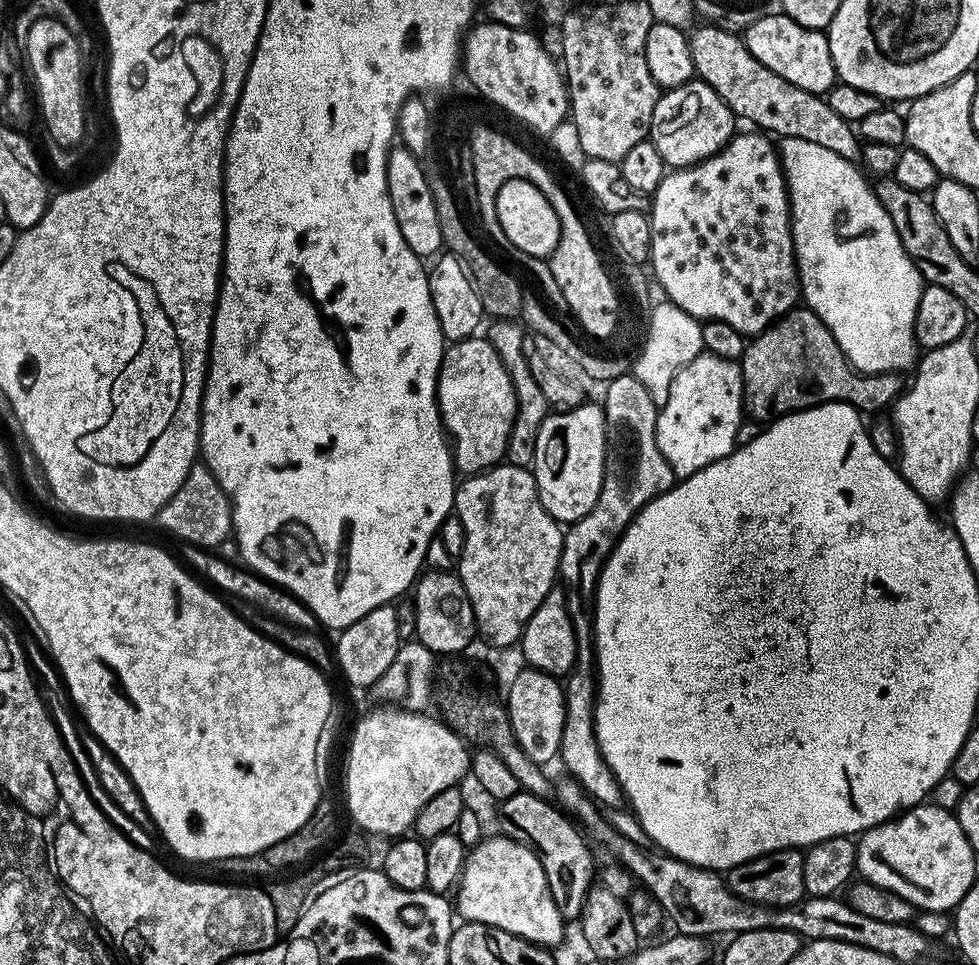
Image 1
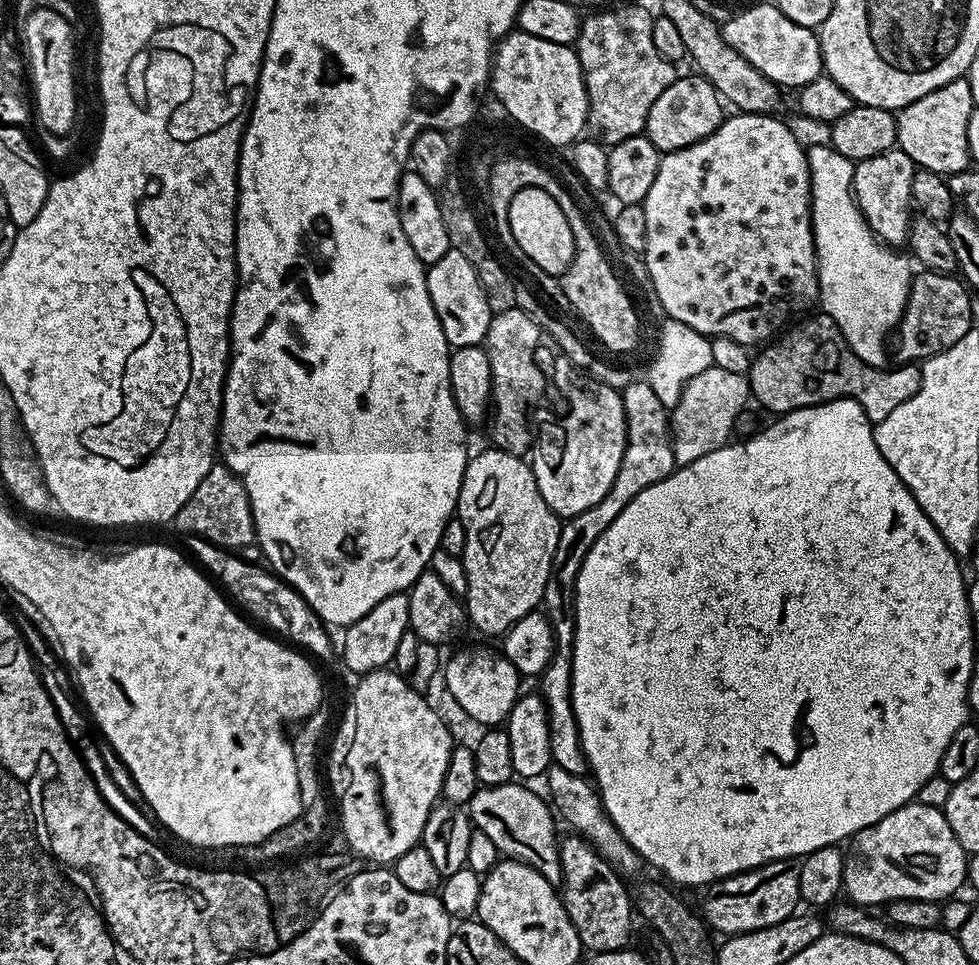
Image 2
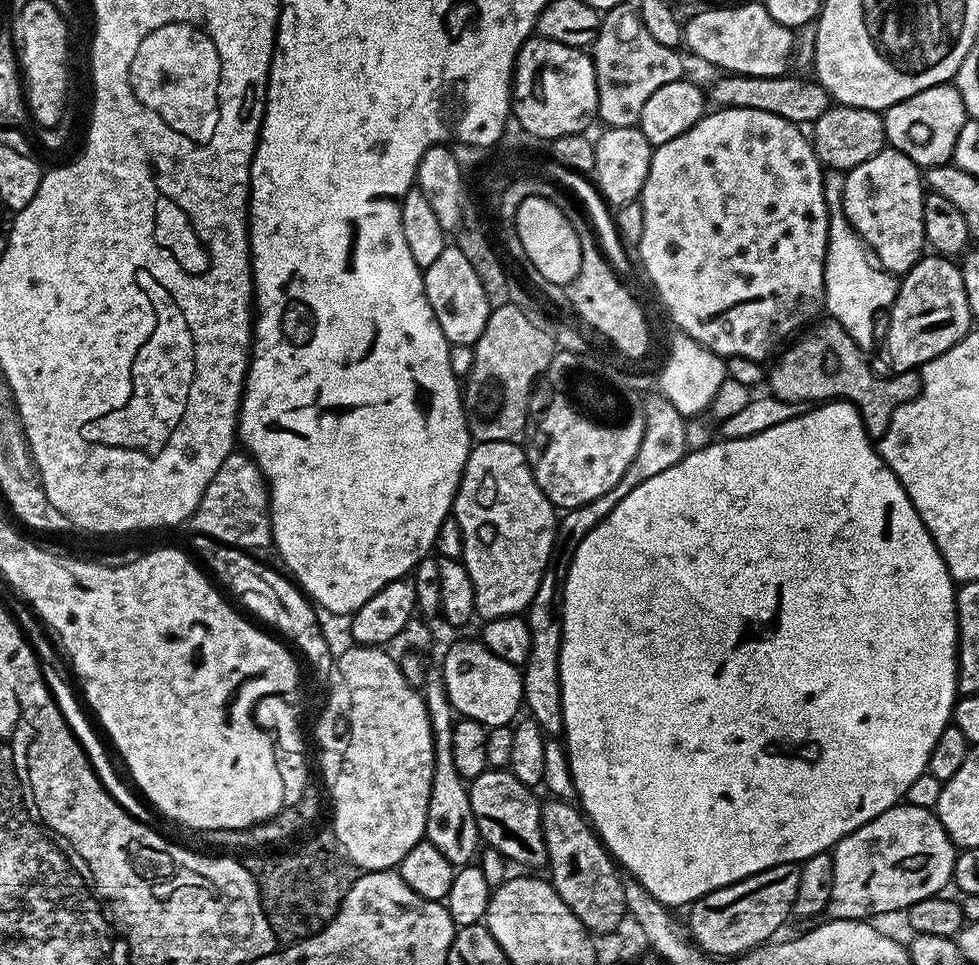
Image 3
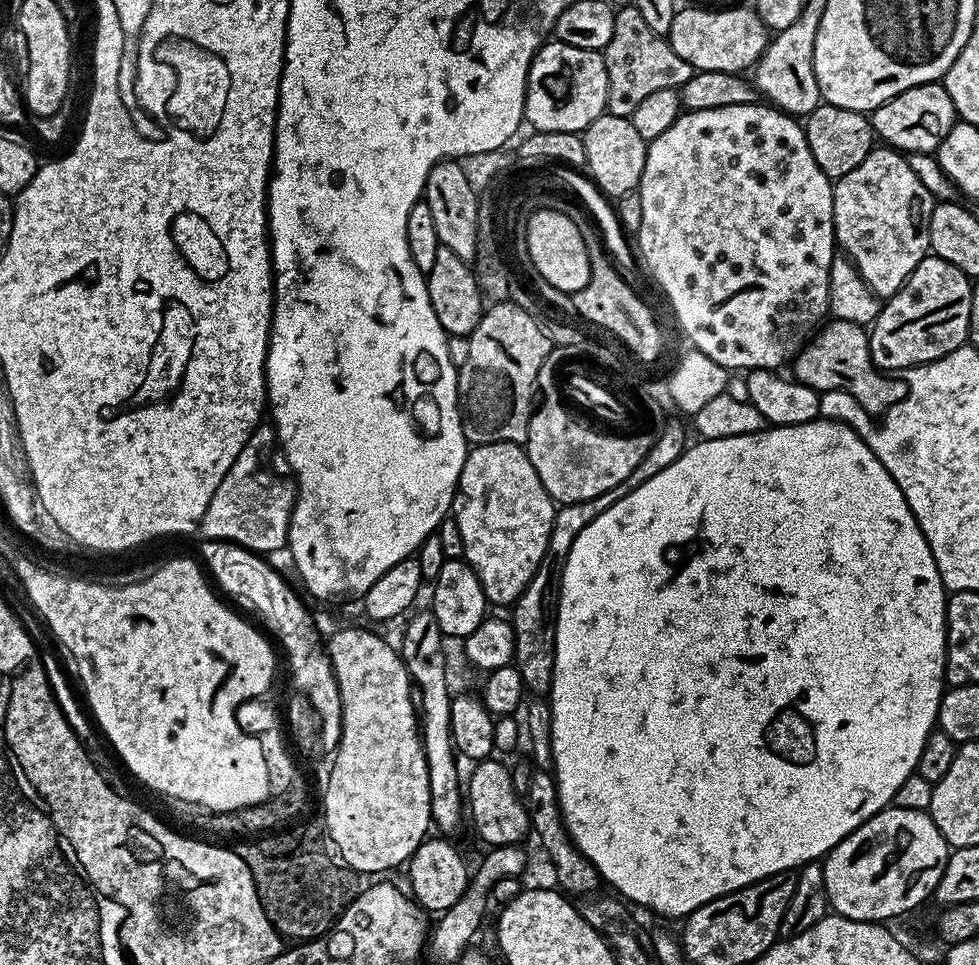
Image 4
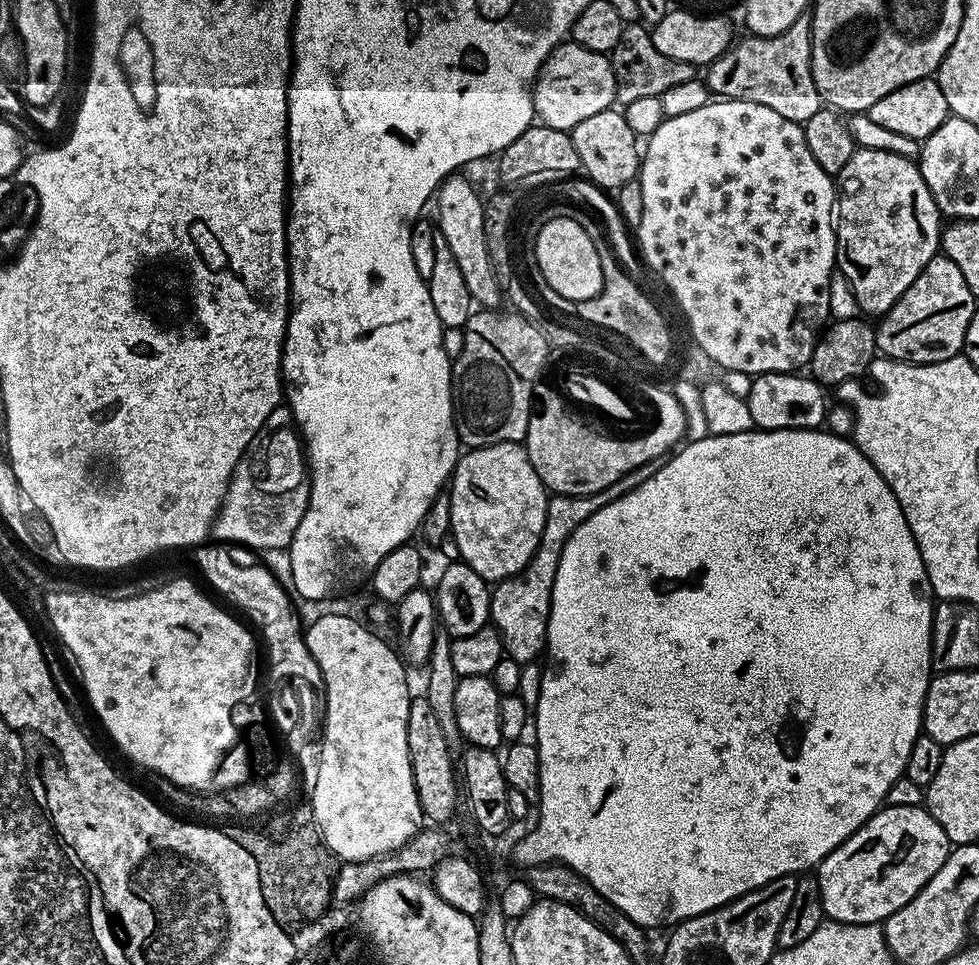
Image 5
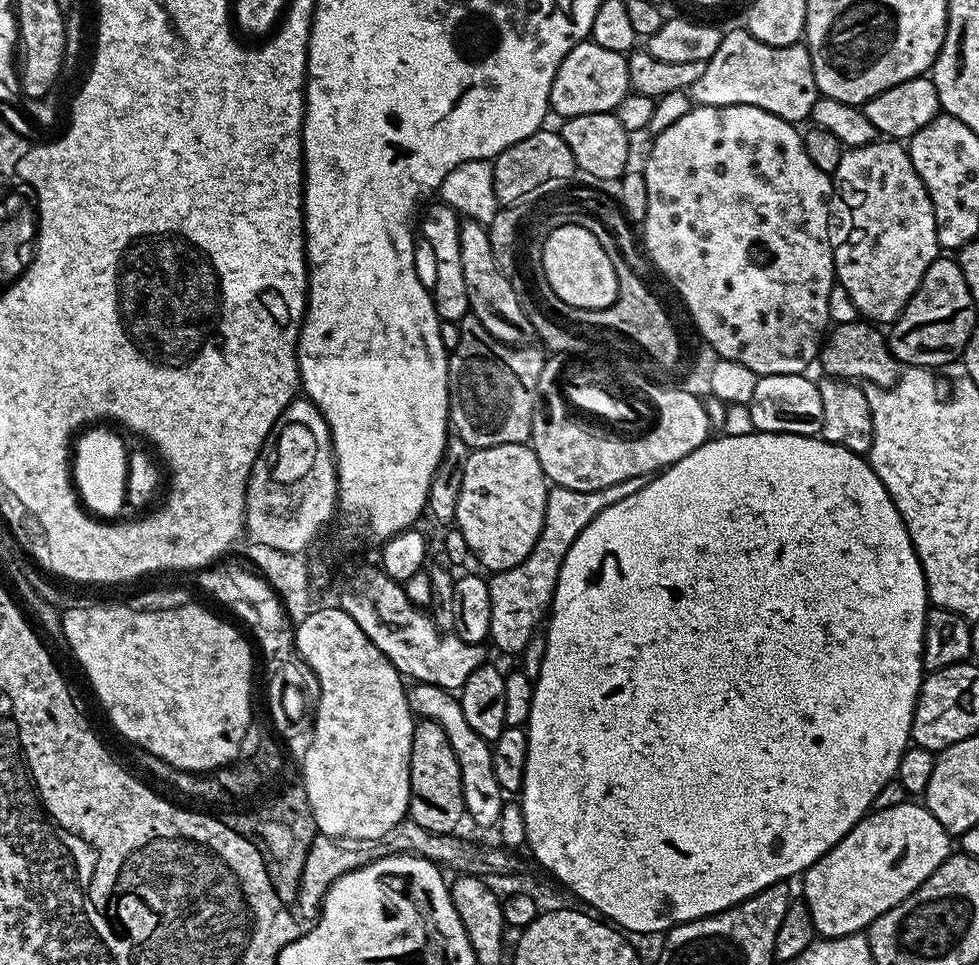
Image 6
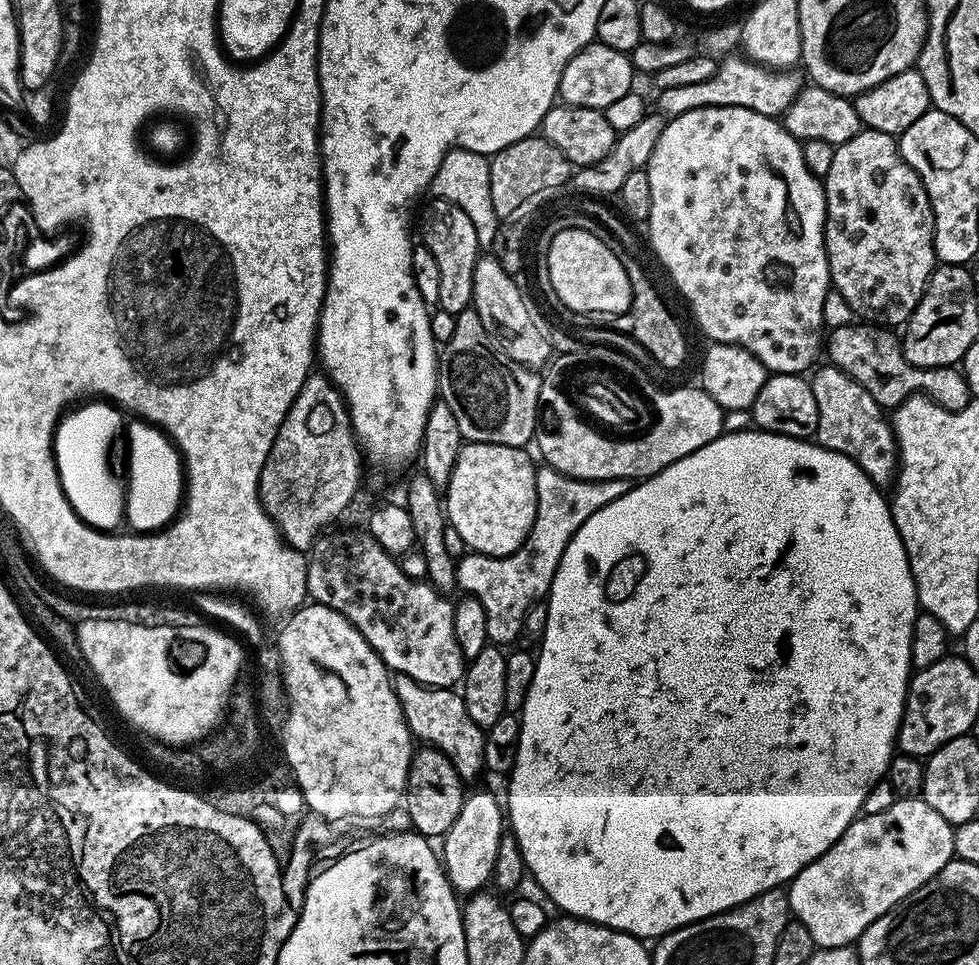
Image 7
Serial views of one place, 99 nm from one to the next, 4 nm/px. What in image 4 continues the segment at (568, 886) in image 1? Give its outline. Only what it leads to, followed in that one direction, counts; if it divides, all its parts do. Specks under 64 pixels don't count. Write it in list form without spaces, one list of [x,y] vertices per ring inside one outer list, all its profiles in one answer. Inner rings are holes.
[[[489,758],[481,760],[469,771],[469,790],[466,793],[466,808],[472,812],[472,824],[476,827],[476,832],[488,843],[488,846],[499,846],[502,844],[519,845],[520,839],[524,835],[529,835],[530,825],[528,822],[528,812],[524,808],[522,796],[512,788],[512,773],[509,765],[504,765],[500,758]]]

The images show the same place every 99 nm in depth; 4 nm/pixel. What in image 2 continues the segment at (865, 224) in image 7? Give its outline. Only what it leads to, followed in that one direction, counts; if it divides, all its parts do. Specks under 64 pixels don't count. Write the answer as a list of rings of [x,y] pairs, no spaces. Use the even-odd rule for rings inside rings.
[[[899,146],[882,154],[874,154],[874,158],[855,161],[852,169],[852,194],[856,197],[856,204],[873,236],[889,246],[908,243],[908,228],[914,219],[912,179],[917,170],[911,158]]]

